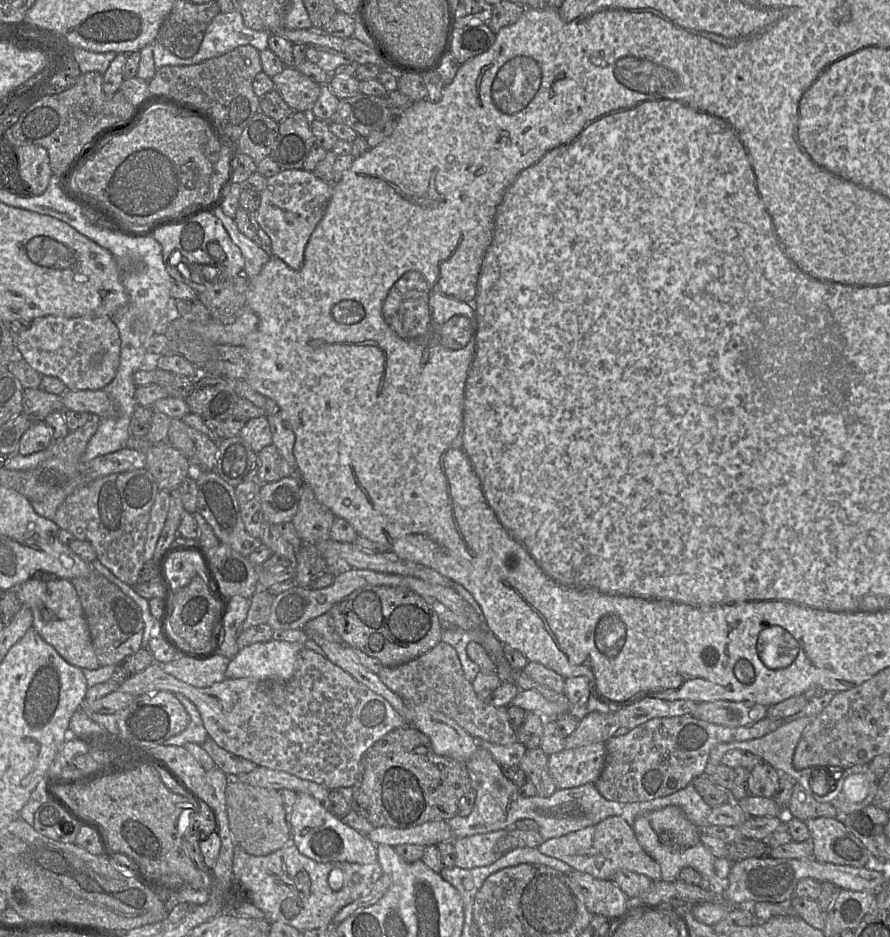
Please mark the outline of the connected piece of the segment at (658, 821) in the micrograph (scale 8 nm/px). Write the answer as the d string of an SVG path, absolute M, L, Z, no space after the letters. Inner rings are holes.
M668 806L648 812L635 819L633 830L640 846L661 867L662 880L672 882L678 879L683 868L691 867L700 873L702 888L709 888L716 895L724 895L728 885L727 878L717 876L714 868L716 857L701 841L701 829L694 825L678 806Z

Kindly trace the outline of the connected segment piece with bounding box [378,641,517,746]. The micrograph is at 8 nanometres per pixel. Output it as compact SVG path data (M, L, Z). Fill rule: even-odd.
M441 641L420 657L396 667L384 667L380 680L406 703L423 705L454 720L476 741L510 746L517 742L517 733L509 723L506 707L490 706L477 697L473 684L463 672L455 649Z

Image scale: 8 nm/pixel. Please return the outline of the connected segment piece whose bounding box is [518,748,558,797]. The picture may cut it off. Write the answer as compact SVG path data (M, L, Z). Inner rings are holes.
M540 748L528 749L518 764L528 775L530 782L536 787L536 795L540 797L549 797L558 789L550 775L548 759L549 756Z

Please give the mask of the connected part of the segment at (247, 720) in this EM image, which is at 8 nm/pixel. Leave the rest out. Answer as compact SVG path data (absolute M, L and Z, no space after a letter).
M306 647L299 652L294 675L287 682L239 678L197 688L166 673L161 664L154 662L142 672L128 677L118 690L135 696L158 691L180 693L194 703L208 735L224 750L257 766L284 771L329 790L352 787L363 754L390 731L409 726L383 697L358 682L326 656Z

